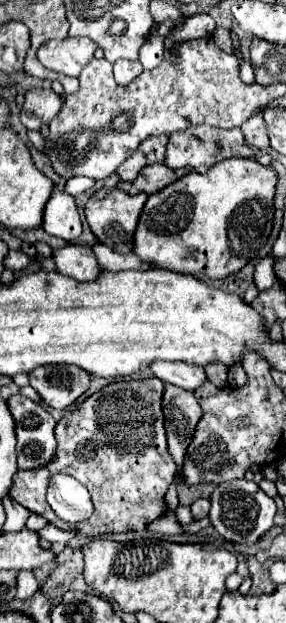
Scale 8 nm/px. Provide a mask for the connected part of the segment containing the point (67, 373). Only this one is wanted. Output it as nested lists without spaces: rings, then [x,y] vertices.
[[[44,365],[28,377],[42,401],[54,409],[66,409],[90,385],[90,375],[74,365]]]

